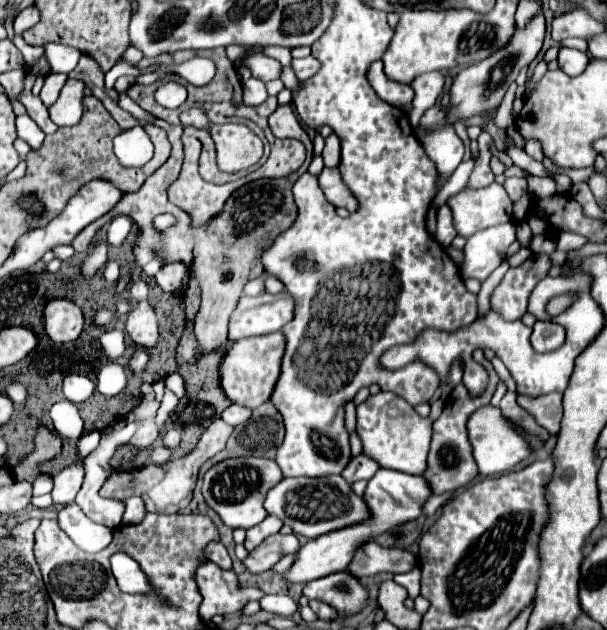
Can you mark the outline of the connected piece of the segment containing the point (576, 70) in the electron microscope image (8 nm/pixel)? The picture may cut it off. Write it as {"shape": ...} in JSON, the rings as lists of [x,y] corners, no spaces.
{"shape":[[[561,48],[559,50],[559,68],[569,74],[569,76],[577,76],[585,70],[585,66],[589,64],[589,58],[585,52],[579,52],[579,50],[573,50],[573,48]]]}

